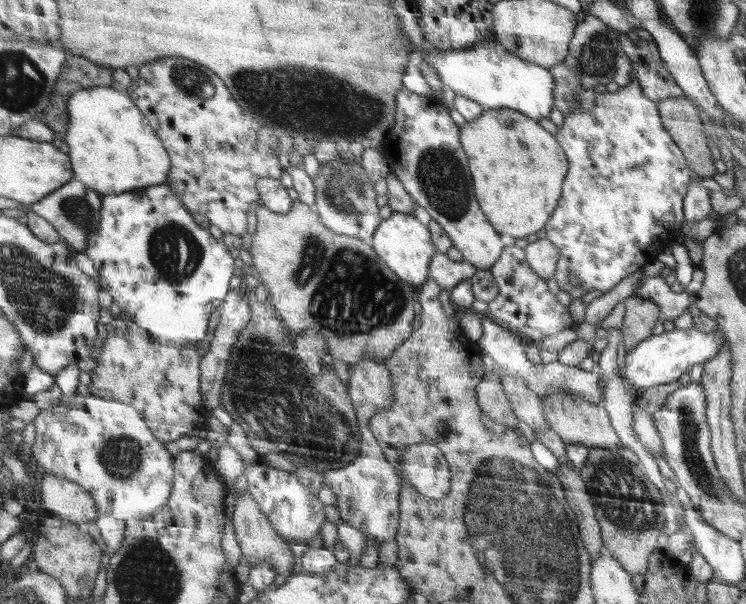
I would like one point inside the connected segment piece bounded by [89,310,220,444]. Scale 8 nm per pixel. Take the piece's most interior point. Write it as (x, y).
(160, 381)

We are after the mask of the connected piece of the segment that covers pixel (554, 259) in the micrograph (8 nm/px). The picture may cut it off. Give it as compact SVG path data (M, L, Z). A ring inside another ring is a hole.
M548 238L537 239L528 243L524 250L527 251L532 270L540 274L540 277L553 280L559 262L559 250L555 243Z

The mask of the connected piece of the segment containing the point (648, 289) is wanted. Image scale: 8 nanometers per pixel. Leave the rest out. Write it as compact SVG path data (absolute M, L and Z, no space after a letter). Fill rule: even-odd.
M660 275L646 278L634 290L632 296L642 297L654 302L660 308L661 317L664 320L669 319L671 321L678 318L678 316L682 316L692 304L692 300L690 300L691 294L686 293L685 290L677 293L677 291L668 286Z

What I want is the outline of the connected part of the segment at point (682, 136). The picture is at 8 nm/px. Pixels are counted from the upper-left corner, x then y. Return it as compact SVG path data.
M686 97L668 98L659 103L659 115L671 137L686 156L690 169L696 175L710 178L716 174L712 150L704 138L704 124L692 101Z

